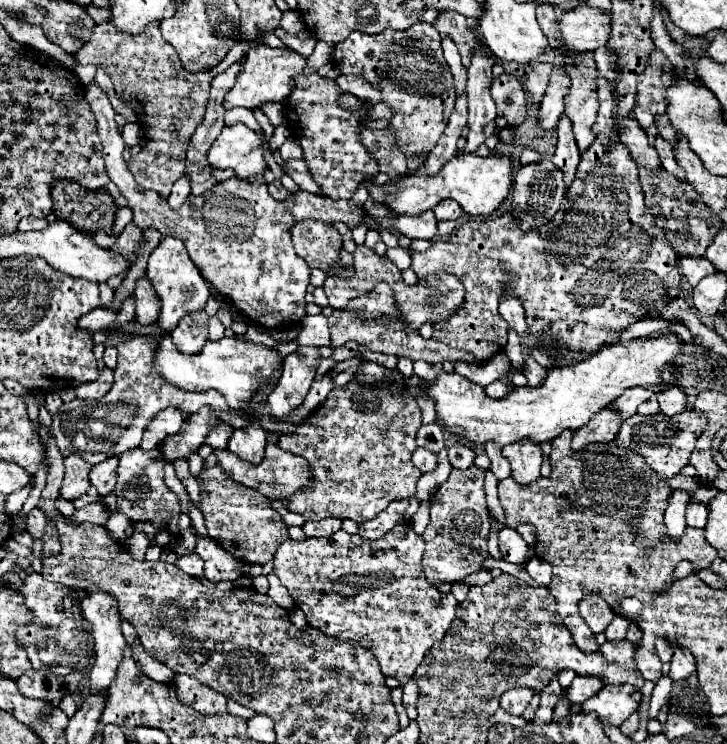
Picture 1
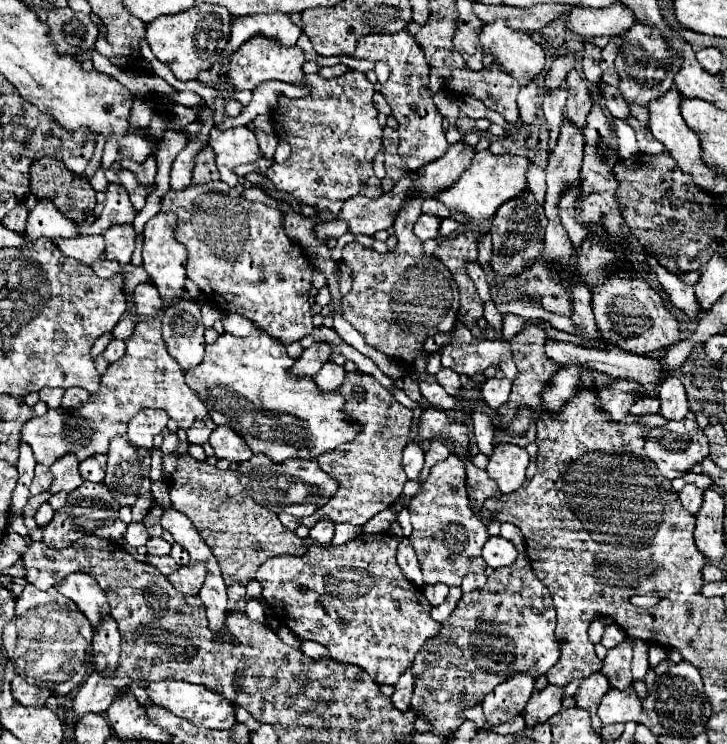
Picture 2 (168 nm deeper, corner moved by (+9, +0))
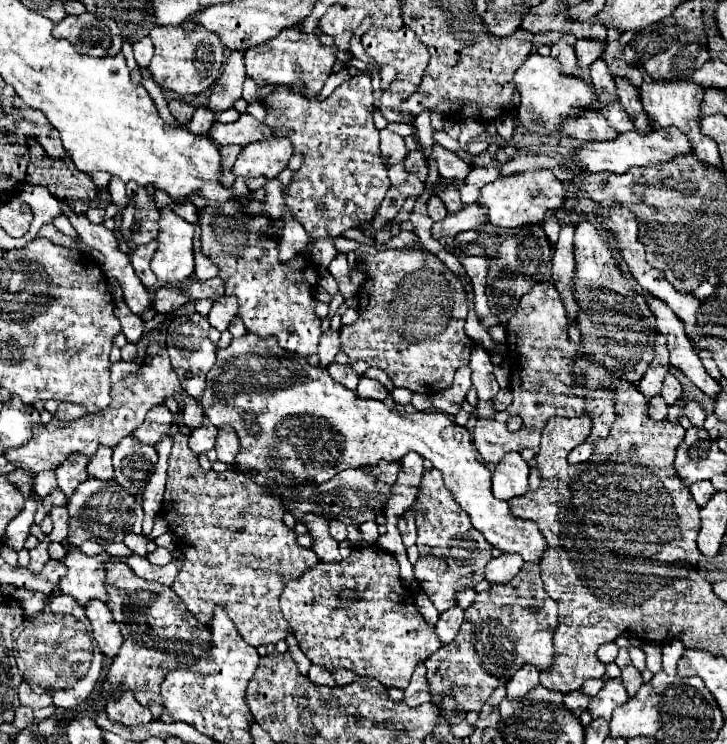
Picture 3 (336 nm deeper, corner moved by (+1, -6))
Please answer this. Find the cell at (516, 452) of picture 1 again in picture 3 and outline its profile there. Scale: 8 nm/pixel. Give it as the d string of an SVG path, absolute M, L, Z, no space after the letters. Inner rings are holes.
M505 454L493 472L493 496L499 500L511 500L525 494L529 490L527 476L529 466L519 454Z

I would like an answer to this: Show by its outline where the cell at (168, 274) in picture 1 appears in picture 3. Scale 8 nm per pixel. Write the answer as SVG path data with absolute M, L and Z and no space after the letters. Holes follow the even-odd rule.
M161 208L159 248L151 260L151 270L161 282L187 284L193 270L193 226L171 208Z

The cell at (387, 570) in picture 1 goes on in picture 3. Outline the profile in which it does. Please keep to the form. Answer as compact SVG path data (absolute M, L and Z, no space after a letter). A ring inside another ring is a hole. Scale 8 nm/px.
M377 546L353 548L349 558L341 560L339 564L319 562L299 580L287 582L287 590L283 590L281 594L281 610L287 622L291 622L303 654L313 664L329 672L335 668L345 668L359 676L375 678L387 688L407 688L415 666L419 662L425 662L435 650L441 648L435 628L427 626L427 622L419 618L409 592L403 588L395 556L389 552L381 552Z

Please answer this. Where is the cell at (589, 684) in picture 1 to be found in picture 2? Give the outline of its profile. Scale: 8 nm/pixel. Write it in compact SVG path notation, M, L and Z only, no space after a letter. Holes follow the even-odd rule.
M595 672L595 676L583 680L583 684L579 686L577 694L573 696L573 698L575 698L575 706L579 706L579 708L590 712L593 722L592 727L593 724L597 724L597 720L601 722L597 716L597 706L599 706L599 700L603 698L603 694L605 694L609 688L611 688L611 686L609 686L605 674Z

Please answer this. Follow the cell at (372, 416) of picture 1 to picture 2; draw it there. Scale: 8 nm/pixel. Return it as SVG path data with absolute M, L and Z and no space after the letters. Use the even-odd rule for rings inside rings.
M357 370L345 374L339 394L345 398L343 412L347 412L347 416L351 416L351 422L355 422L361 430L351 442L341 444L339 448L329 450L317 458L319 468L331 478L335 478L339 482L339 488L337 494L327 500L325 506L317 508L311 516L299 518L299 524L307 528L313 528L319 520L349 522L355 526L363 526L377 512L395 504L407 482L401 464L401 452L409 442L413 412L401 406L393 398L393 394L385 390L373 376Z

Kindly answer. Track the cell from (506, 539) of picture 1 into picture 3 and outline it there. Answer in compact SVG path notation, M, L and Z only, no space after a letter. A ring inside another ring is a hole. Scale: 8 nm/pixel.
M503 554L499 558L491 558L485 566L485 580L489 584L507 584L517 576L521 566L523 558L519 558L519 554Z

